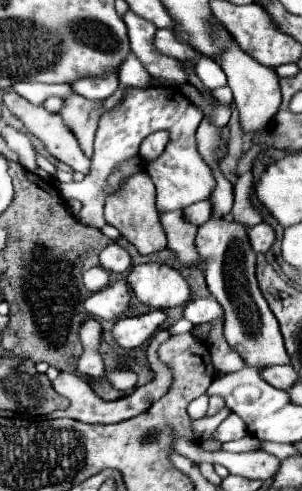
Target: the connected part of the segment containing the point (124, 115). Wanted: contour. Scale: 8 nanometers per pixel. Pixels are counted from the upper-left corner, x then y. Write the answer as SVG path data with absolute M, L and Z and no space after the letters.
M150 86L150 88L126 88L122 102L106 112L106 116L100 116L100 126L96 132L94 140L94 156L92 156L92 166L82 182L77 184L57 183L56 188L65 201L78 200L82 204L82 210L78 212L78 220L102 228L106 224L104 220L104 184L108 174L112 172L114 166L120 162L132 158L138 154L138 148L142 140L156 132L156 130L166 130L170 132L170 140L164 148L164 152L150 162L150 178L156 186L156 210L158 212L170 212L170 210L182 210L198 200L206 200L210 192L214 190L214 178L212 170L204 164L202 156L198 154L196 148L196 128L200 120L204 118L202 110L196 108L176 86Z

